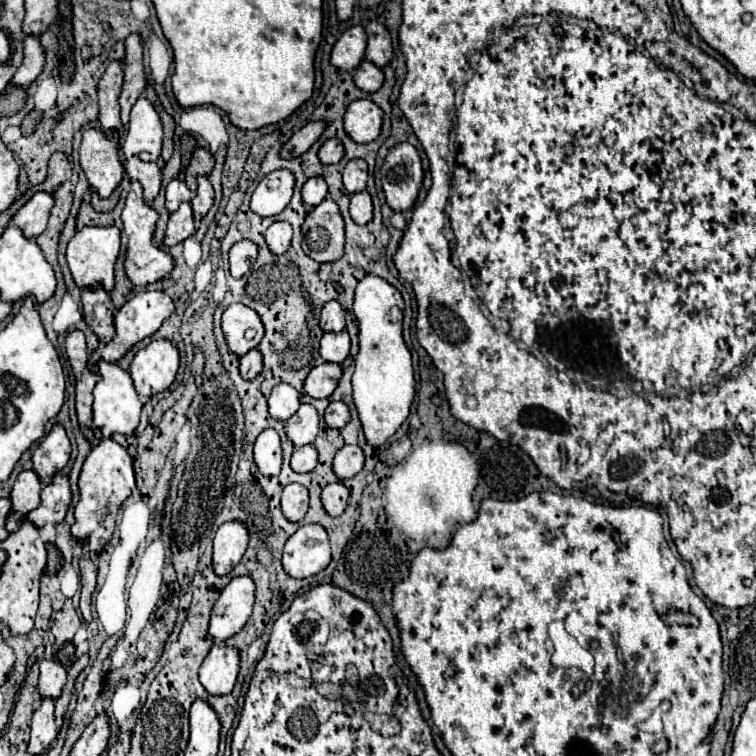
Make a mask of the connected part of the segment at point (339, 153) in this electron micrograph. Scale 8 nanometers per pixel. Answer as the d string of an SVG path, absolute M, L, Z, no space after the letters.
M328 139L320 147L318 157L322 163L338 163L344 157L344 145L340 143L340 139Z

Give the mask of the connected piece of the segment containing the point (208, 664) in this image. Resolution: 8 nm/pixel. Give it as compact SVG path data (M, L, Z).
M214 645L200 667L200 683L212 695L226 695L234 689L240 671L240 651L236 647Z

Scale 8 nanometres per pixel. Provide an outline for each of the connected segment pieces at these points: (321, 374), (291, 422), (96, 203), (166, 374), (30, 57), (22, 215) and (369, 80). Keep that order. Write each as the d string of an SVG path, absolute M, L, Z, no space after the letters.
M338 363L316 365L304 381L304 391L314 399L326 399L338 387L340 375L342 375L342 367Z
M302 403L300 409L286 421L286 433L288 433L288 439L294 443L294 447L312 443L318 435L316 407L310 403Z
M120 187L108 199L100 199L100 195L96 195L96 191L92 191L92 207L96 211L112 211L116 207L118 199L120 199Z
M152 339L148 347L140 349L134 355L134 361L132 361L128 371L132 375L136 391L140 395L144 395L144 397L152 397L156 393L166 391L174 383L178 369L180 369L180 353L178 353L178 349L168 339Z
M26 35L24 61L22 61L22 67L16 71L16 75L12 77L12 83L28 89L30 83L42 73L44 61L46 61L46 57L44 57L44 47L42 47L40 39L36 35Z
M38 191L14 217L12 223L22 229L28 239L36 239L48 225L48 215L54 207L54 195Z
M364 59L360 63L360 67L354 71L354 83L366 93L374 93L384 85L384 73L380 67L376 67L374 63L368 63L368 59Z

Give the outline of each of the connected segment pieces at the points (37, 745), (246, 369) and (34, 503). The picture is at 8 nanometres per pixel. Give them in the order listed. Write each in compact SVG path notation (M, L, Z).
M42 699L42 707L34 711L32 725L30 725L30 743L28 753L40 755L44 753L52 741L56 739L56 725L54 725L54 701Z
M256 347L240 357L240 375L244 379L254 379L262 371L262 367L264 367L264 361L262 361L260 349Z
M22 471L10 493L12 511L6 521L6 529L10 533L18 531L18 527L22 525L26 515L40 505L40 493L42 493L42 485L40 485L38 475L34 471Z

